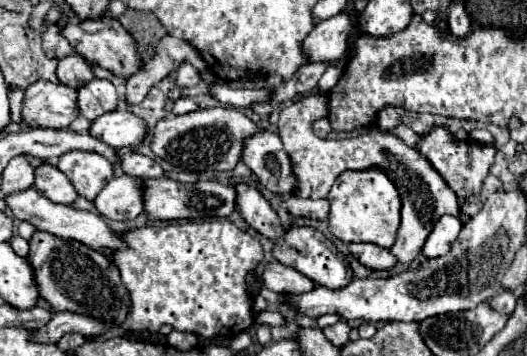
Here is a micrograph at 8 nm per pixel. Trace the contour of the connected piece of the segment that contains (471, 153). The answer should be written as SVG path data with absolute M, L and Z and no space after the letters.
M441 127L423 135L417 149L431 161L431 165L441 173L441 177L447 181L447 185L459 197L471 197L473 193L477 193L481 189L481 183L487 177L489 167L495 159L495 153L497 153L493 145L479 145L479 143L467 145L467 143L461 143L461 141L453 141L449 131L441 129Z

